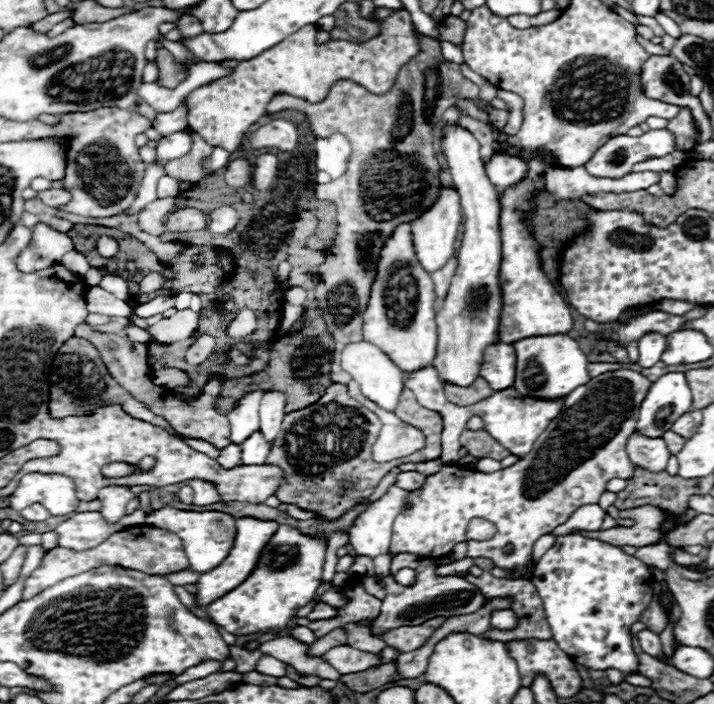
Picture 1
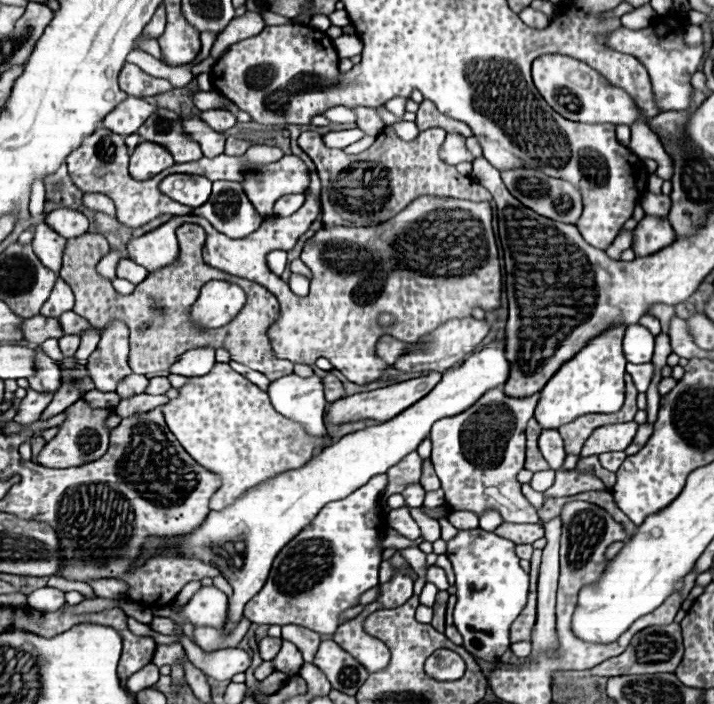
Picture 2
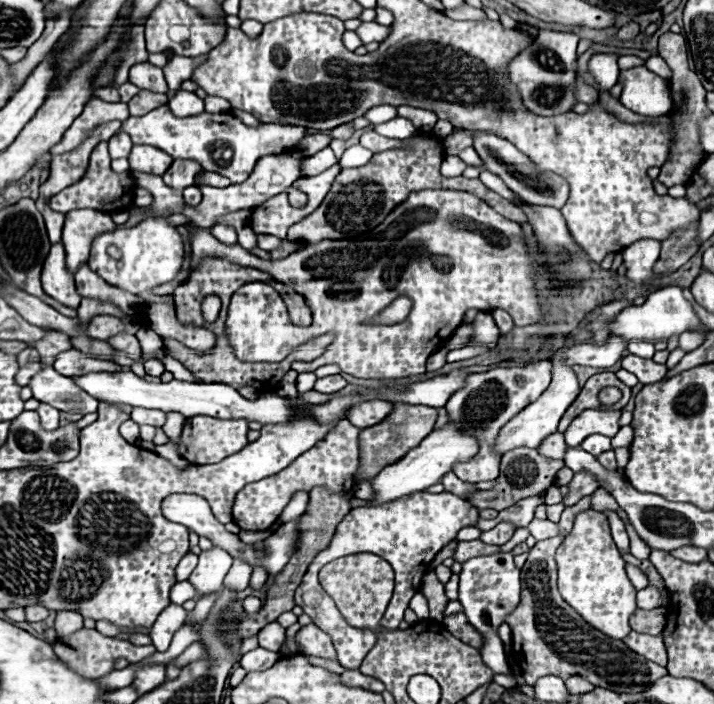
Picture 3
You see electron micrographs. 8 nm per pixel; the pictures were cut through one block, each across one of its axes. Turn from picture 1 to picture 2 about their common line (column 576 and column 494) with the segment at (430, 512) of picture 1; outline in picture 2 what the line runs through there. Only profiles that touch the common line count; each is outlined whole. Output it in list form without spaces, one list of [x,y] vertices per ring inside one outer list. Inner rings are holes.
[[[498,386],[486,392],[466,412],[442,418],[432,426],[432,464],[442,482],[446,504],[452,510],[482,514],[486,508],[494,508],[502,514],[504,522],[540,522],[534,506],[524,498],[520,482],[516,480],[516,474],[524,468],[526,422],[534,416],[538,398],[540,394],[526,398],[506,396]]]

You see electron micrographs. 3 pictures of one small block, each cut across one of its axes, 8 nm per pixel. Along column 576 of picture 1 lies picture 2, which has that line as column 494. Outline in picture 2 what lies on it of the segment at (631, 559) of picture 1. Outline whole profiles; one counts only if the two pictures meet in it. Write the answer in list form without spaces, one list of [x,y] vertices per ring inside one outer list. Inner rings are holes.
[[[480,528],[460,530],[450,540],[446,556],[452,562],[458,588],[454,626],[464,636],[464,648],[472,656],[494,664],[508,650],[510,624],[526,606],[528,574],[520,568],[520,558],[510,540],[502,540],[500,536],[494,536],[494,532],[484,532]]]

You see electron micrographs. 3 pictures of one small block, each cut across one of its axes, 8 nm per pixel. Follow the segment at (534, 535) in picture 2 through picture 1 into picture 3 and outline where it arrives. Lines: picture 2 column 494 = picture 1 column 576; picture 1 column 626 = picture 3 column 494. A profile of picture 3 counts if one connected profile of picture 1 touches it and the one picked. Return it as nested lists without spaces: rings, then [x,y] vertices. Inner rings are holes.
[[[502,522],[502,524],[498,524],[496,528],[492,528],[492,530],[488,530],[488,532],[482,532],[480,540],[482,540],[484,544],[502,546],[502,544],[506,544],[506,542],[512,538],[512,534],[514,534],[514,526]]]

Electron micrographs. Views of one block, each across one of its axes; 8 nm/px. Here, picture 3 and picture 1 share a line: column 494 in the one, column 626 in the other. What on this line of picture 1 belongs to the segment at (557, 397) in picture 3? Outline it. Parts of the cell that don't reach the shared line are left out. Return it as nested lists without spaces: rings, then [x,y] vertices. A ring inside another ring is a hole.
[[[632,434],[626,444],[626,452],[634,464],[648,470],[666,470],[670,450],[662,438],[648,438],[642,434]]]

